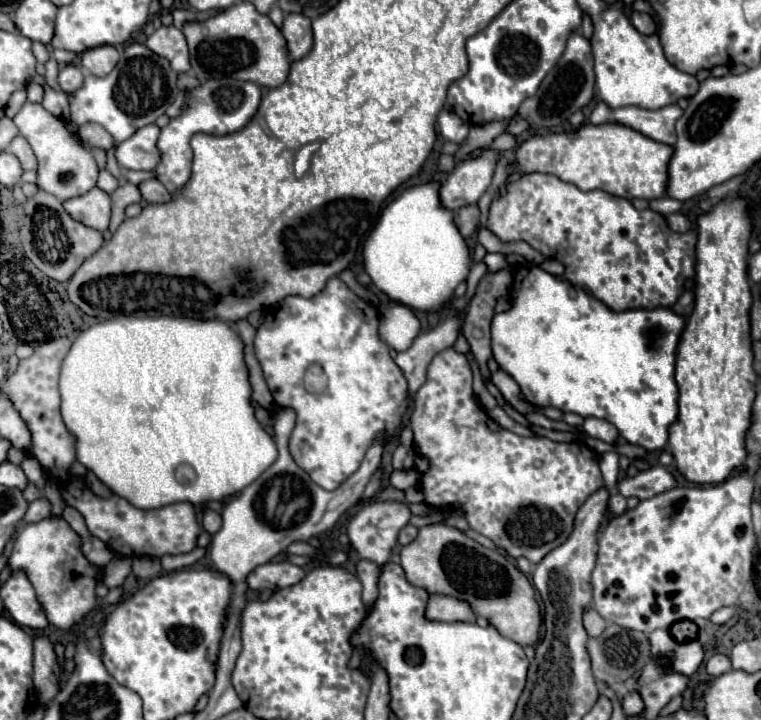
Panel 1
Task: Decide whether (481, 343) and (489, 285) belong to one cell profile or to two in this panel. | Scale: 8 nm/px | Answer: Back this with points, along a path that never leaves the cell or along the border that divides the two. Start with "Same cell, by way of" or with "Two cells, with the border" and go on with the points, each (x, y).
Same cell, by way of (476, 314)

